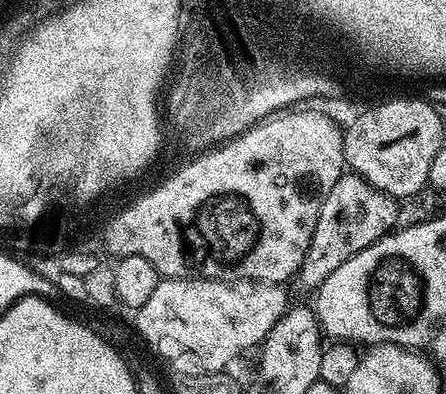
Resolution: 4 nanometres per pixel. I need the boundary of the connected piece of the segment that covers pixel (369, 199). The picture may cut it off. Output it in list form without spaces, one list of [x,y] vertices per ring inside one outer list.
[[[344,174],[333,190],[325,194],[325,202],[321,202],[321,214],[317,214],[317,226],[307,257],[301,262],[297,273],[300,286],[317,290],[325,278],[341,266],[341,262],[353,258],[353,254],[365,250],[392,231],[398,225],[399,205],[398,199],[375,189],[364,177]]]

